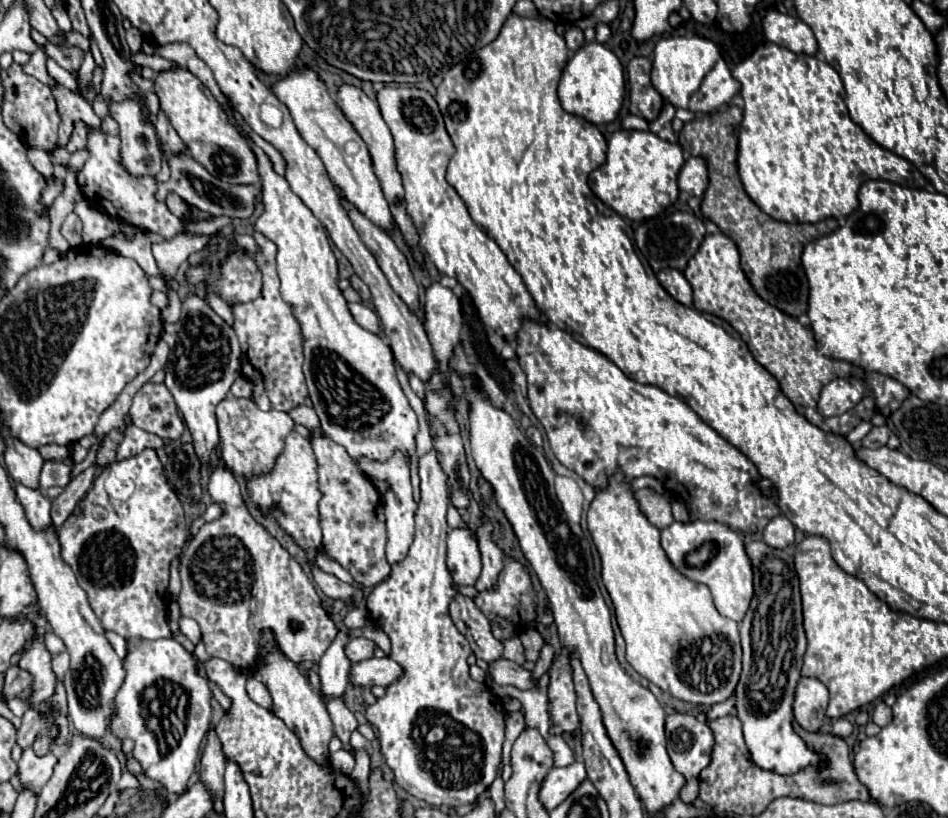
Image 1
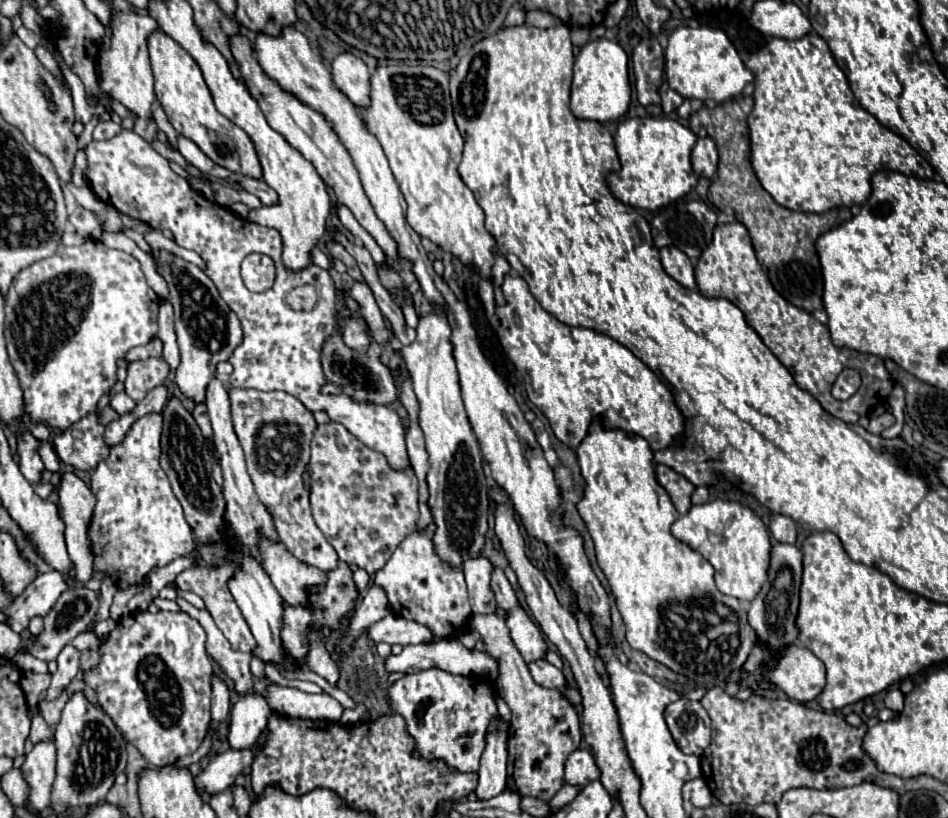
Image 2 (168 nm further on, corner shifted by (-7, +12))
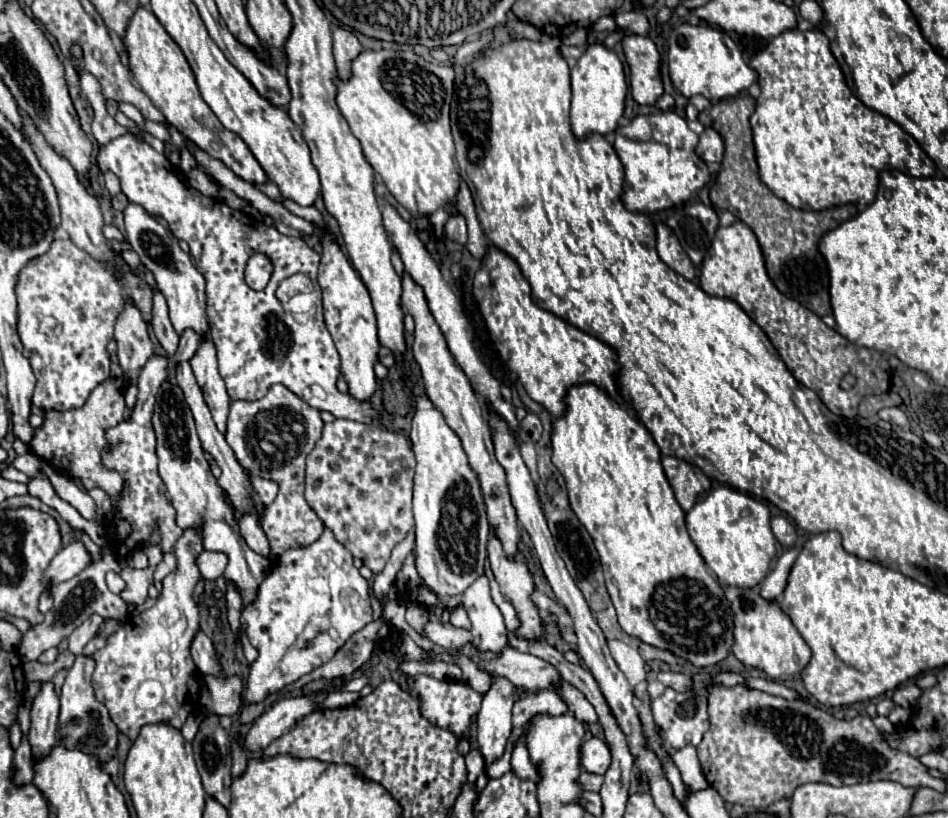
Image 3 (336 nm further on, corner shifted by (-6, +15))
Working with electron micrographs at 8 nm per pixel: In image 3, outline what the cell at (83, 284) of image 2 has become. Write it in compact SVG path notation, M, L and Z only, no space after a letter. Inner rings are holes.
M69 239L53 241L51 249L45 255L33 259L21 269L15 295L17 295L17 333L23 343L23 355L29 359L31 369L37 377L37 387L31 397L31 405L37 411L45 409L69 411L85 405L89 393L101 381L105 381L105 377L109 377L107 343L113 341L115 321L123 313L125 305L133 301L133 305L141 311L145 323L151 323L153 311L153 293L139 273L131 271L127 263L123 263L121 269L117 269L113 259L97 261L89 257L89 253L73 245L73 241Z

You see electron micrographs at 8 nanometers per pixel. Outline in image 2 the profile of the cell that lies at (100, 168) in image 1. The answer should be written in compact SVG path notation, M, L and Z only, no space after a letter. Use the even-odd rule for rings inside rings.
M122 130L118 136L110 138L110 140L102 140L102 142L90 142L86 146L86 156L88 156L88 180L92 190L96 192L96 196L104 202L112 200L112 204L122 212L128 214L132 218L140 218L146 220L152 228L168 228L174 234L174 240L178 246L194 250L196 254L200 254L200 258L206 262L204 274L216 284L222 300L230 306L230 310L238 316L240 324L242 324L242 344L232 352L232 356L228 358L228 362L234 366L234 372L230 374L230 390L234 388L254 388L254 390L282 390L292 394L294 398L298 398L308 410L318 412L324 410L328 412L332 422L340 422L344 424L358 440L362 440L366 446L382 452L388 460L388 464L392 468L406 468L410 464L408 454L406 454L406 442L404 442L404 426L402 420L398 418L398 414L384 406L384 404L374 404L374 402L356 402L350 396L344 394L322 394L322 386L328 382L322 370L322 344L328 336L334 334L336 328L336 286L328 274L328 270L310 264L304 270L292 272L282 264L282 238L280 232L274 228L266 228L260 224L254 224L250 220L244 218L244 232L242 232L242 218L236 216L232 210L226 210L222 206L218 206L216 202L206 200L200 192L194 192L192 186L188 184L188 180L180 178L168 164L166 158L162 158L144 138L140 138L136 132L130 130ZM250 252L262 252L274 258L276 264L276 286L256 294L250 292L242 278L240 278L240 260L244 260L246 254ZM298 284L314 284L320 300L316 304L314 310L310 312L294 312L288 308L288 304L284 302L282 296L286 296L288 288L294 288Z

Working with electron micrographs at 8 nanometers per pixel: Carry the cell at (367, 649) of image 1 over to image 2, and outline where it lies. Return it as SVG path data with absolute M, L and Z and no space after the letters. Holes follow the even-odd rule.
M388 614L378 624L370 626L368 634L376 644L388 642L388 644L400 644L400 646L422 644L422 642L430 642L434 638L430 628L426 628L424 624L418 624L414 620L406 620L396 614Z

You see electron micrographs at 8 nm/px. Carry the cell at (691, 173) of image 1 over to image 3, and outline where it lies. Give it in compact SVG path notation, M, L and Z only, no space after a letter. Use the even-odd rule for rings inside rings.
M707 127L701 137L699 137L699 145L697 145L697 155L705 161L705 163L721 163L723 159L723 139L721 135Z

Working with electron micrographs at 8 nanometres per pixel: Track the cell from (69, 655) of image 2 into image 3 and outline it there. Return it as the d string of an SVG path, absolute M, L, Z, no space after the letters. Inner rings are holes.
M93 615L93 617L87 619L81 627L77 627L77 629L69 635L69 639L67 639L67 641L69 641L67 651L71 651L73 655L79 655L79 653L83 651L83 647L97 635L101 623L103 623L103 619L101 619L99 615Z

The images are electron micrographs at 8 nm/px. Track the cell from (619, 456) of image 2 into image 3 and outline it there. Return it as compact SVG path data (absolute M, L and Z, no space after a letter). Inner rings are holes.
M595 385L571 387L567 413L553 421L553 465L561 471L569 491L569 503L577 519L593 537L601 557L607 591L617 609L621 629L657 649L671 651L697 669L715 667L733 647L733 609L725 601L723 587L707 571L703 557L685 527L685 513L661 467L661 451L651 433Z

